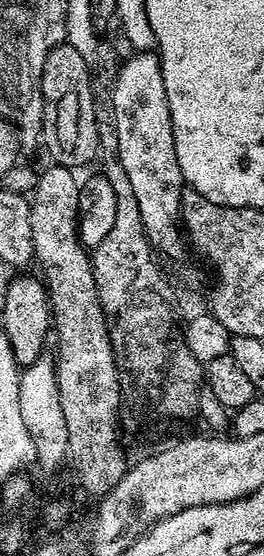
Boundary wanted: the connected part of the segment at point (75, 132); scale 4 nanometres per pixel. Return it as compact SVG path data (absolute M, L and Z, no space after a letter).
M61 44L55 46L46 56L44 75L40 81L40 91L44 101L44 133L42 135L43 149L48 149L48 154L53 163L58 166L77 168L76 166L88 166L92 161L97 161L100 148L98 127L94 116L94 96L91 94L90 74L86 68L86 62L82 60L74 47Z

